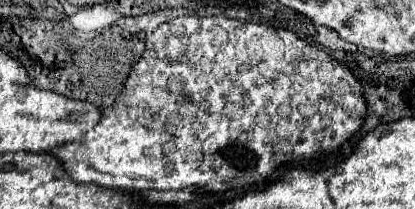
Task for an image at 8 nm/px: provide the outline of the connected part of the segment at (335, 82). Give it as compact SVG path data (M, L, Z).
M176 17L168 23L162 23L146 37L146 49L140 57L140 61L130 69L126 87L118 95L114 104L108 108L102 121L96 125L88 137L66 143L56 147L52 153L64 163L64 169L76 183L96 183L102 187L112 189L136 189L136 191L190 191L190 193L218 193L248 185L260 185L272 177L272 173L278 167L286 167L290 163L306 163L312 159L318 159L320 155L334 155L342 147L342 143L350 141L356 131L362 129L366 119L366 99L364 99L364 85L360 79L338 59L328 55L324 49L310 45L308 41L296 37L292 31L276 29L266 23L250 23L250 21L238 21L228 17Z

